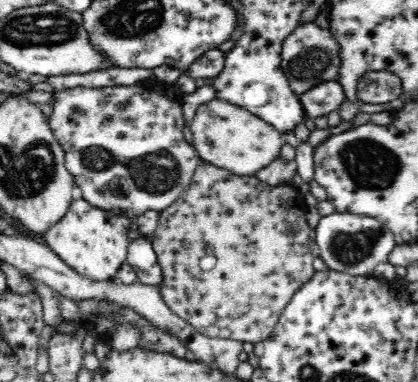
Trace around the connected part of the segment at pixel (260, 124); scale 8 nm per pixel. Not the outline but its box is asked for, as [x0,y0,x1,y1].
[189,98,285,177]

